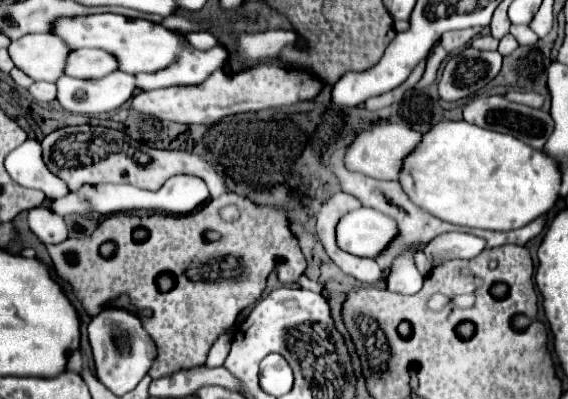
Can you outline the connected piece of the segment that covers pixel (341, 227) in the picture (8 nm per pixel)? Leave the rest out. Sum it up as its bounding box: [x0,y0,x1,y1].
[337,208,397,258]

